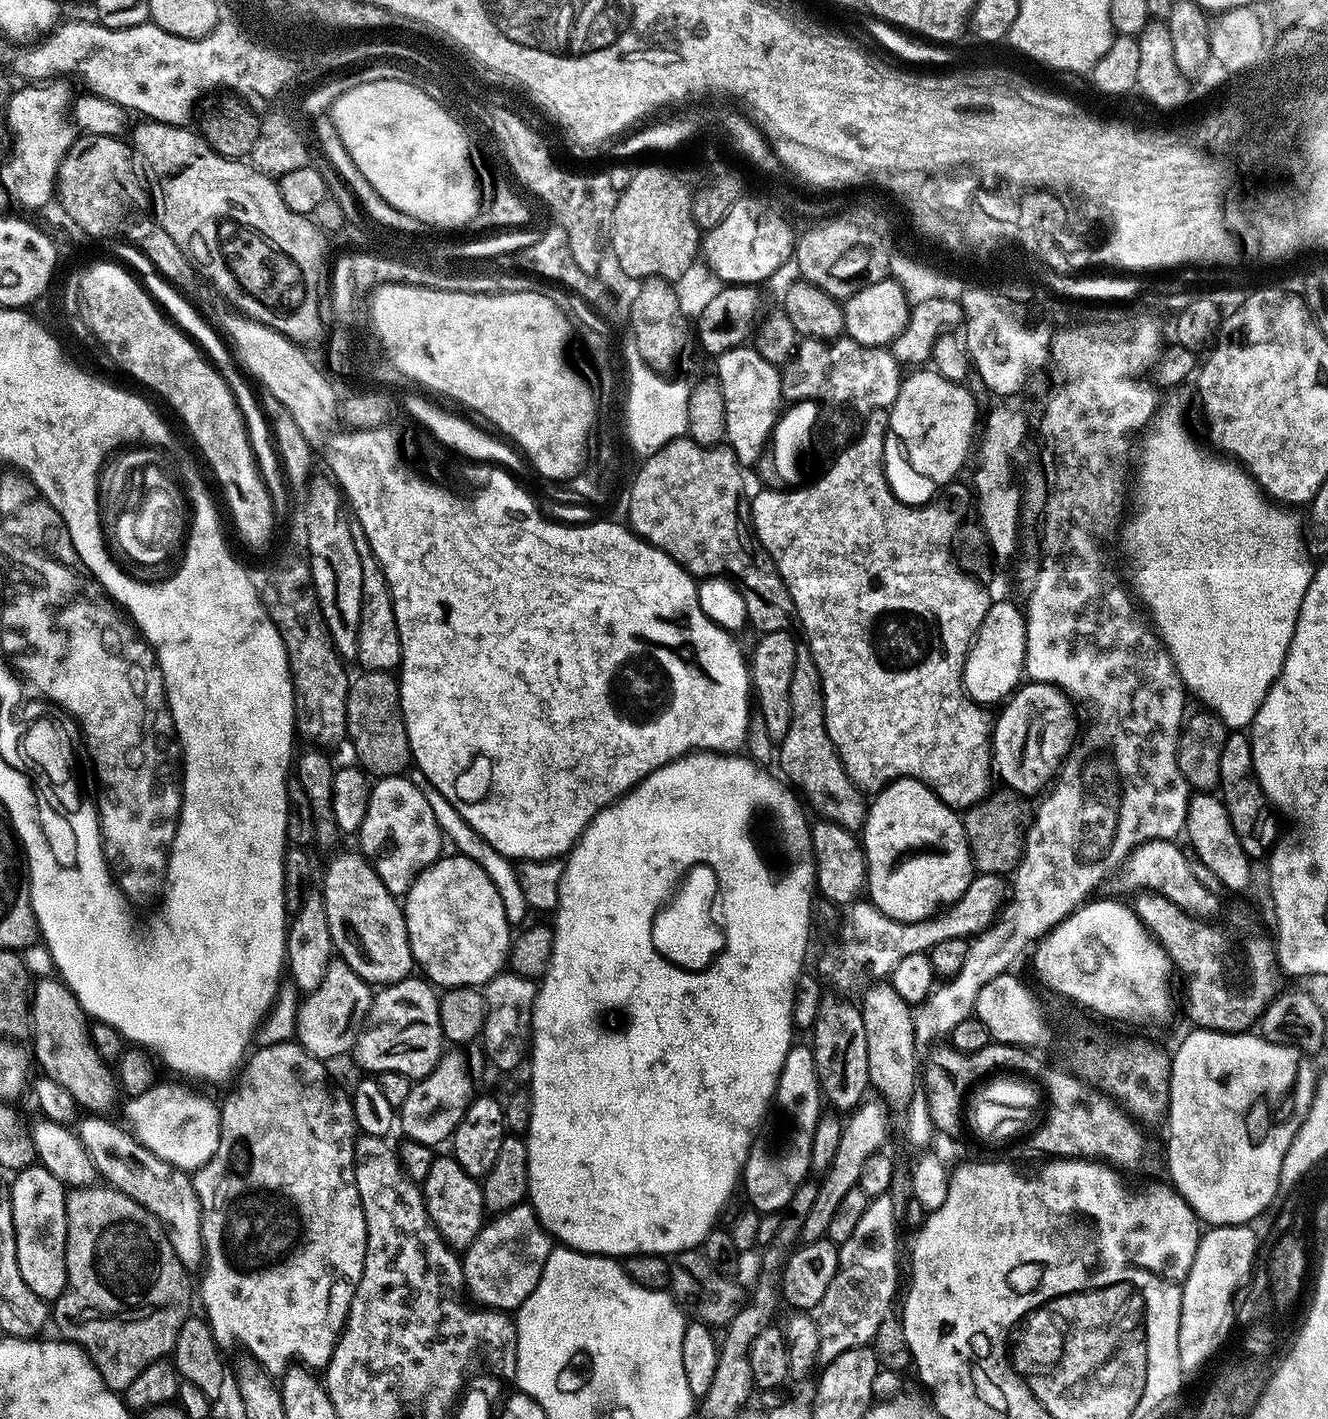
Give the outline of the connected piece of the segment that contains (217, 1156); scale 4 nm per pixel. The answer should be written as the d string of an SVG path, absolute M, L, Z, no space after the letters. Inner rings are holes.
M295 1042L257 1047L243 1061L235 1077L237 1080L232 1093L220 1104L220 1137L218 1150L214 1150L214 1158L210 1158L210 1162L196 1169L192 1176L192 1185L196 1188L200 1203L200 1233L204 1239L206 1261L202 1268L204 1281L200 1284L200 1300L204 1303L203 1315L213 1329L233 1336L248 1351L245 1353L251 1359L273 1374L283 1373L290 1362L299 1362L312 1370L328 1367L328 1360L336 1349L344 1321L348 1319L356 1287L364 1273L368 1235L366 1218L358 1198L358 1186L354 1182L354 1146L358 1129L351 1095L347 1091L343 1092L328 1077L328 1068L329 1065L325 1061L314 1058L301 1044Z

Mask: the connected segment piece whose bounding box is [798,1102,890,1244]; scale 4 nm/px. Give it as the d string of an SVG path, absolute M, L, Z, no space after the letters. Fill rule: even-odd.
M861 1103L849 1115L853 1116L844 1120L842 1142L838 1142L838 1150L834 1153L834 1162L830 1162L830 1166L819 1177L818 1198L814 1198L814 1207L806 1213L806 1222L802 1222L802 1230L798 1237L800 1244L809 1244L827 1237L830 1222L834 1218L834 1213L837 1212L842 1198L846 1198L846 1194L850 1194L850 1190L854 1190L860 1183L862 1165L866 1162L866 1158L885 1147L884 1139L888 1136L889 1113L883 1103L868 1103Z

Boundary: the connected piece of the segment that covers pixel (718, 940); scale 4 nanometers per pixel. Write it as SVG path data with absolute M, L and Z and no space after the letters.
M692 860L688 868L676 872L676 880L668 880L664 896L656 900L652 916L648 916L648 944L652 944L652 952L656 952L668 968L676 968L676 972L684 972L684 976L704 976L704 972L712 972L712 968L724 960L724 952L728 952L728 916L724 916L724 912L728 912L728 908L724 908L720 872L716 872L708 860Z

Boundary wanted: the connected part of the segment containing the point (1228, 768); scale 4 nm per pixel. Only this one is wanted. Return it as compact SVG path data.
M1229 731L1222 746L1222 759L1218 762L1218 770L1220 771L1218 792L1230 814L1230 826L1234 826L1234 834L1238 834L1238 842L1248 855L1249 861L1256 862L1260 859L1263 861L1278 840L1277 817L1265 799L1260 783L1256 780L1256 771L1252 768L1252 741L1247 731Z

